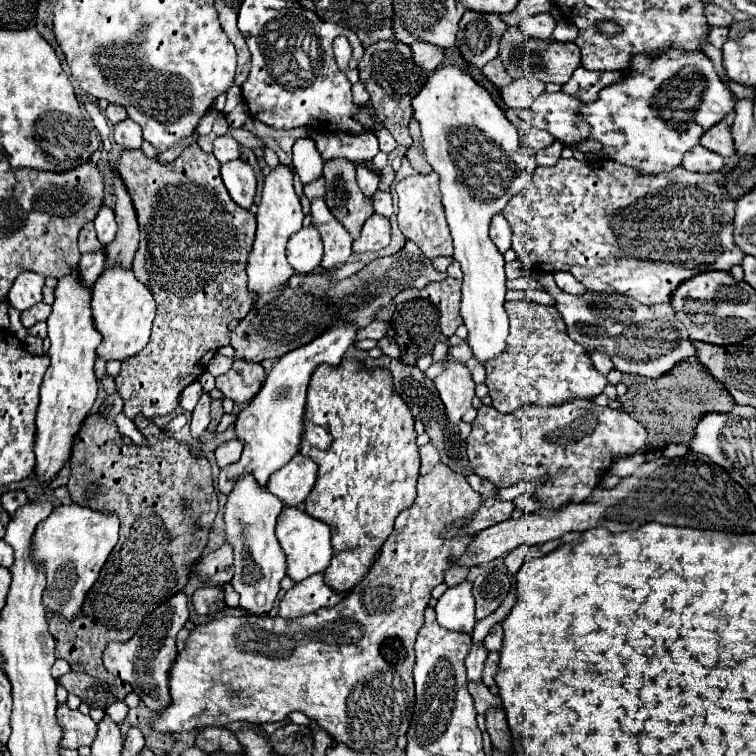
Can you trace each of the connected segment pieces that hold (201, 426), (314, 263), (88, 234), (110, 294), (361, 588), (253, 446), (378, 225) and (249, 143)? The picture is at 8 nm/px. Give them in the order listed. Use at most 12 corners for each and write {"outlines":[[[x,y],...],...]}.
{"outlines":[[[210,395],[192,411],[190,435],[200,439],[210,423]],[[296,231],[286,255],[300,275],[312,273],[322,259],[320,231]],[[88,221],[78,237],[80,253],[100,249],[94,223]],[[104,269],[92,287],[100,357],[146,347],[156,305],[132,269]],[[420,475],[368,577],[192,629],[152,727],[316,719],[390,751],[482,495]],[[336,323],[276,361],[238,413],[238,463],[260,485],[298,453],[312,371],[338,367],[356,327]],[[370,215],[360,237],[356,253],[380,251],[390,243],[390,221]],[[228,129],[228,137],[236,139],[244,147],[264,147],[246,129]]]}

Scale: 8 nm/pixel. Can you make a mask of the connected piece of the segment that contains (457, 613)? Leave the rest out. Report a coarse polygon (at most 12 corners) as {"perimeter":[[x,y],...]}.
{"perimeter":[[472,583],[450,587],[436,603],[444,629],[472,633]]}

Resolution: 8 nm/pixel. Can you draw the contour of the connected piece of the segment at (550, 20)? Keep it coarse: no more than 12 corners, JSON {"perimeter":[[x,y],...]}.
{"perimeter":[[550,13],[524,19],[520,29],[534,39],[550,39],[556,21]]}

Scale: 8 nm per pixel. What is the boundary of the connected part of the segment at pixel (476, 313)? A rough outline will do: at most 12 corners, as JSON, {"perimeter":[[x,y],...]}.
{"perimeter":[[456,65],[412,99],[462,265],[460,315],[504,353],[492,215],[532,179],[516,127]]}

